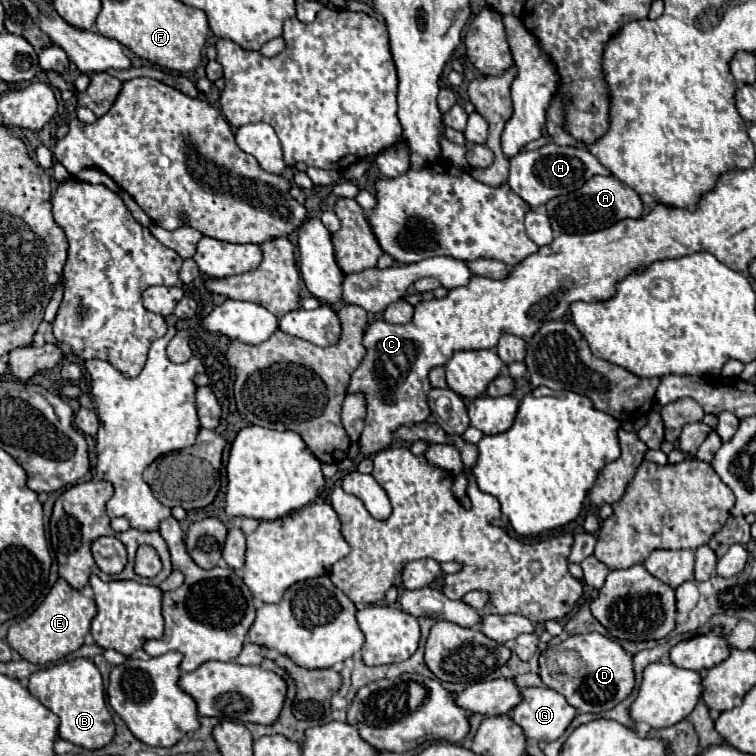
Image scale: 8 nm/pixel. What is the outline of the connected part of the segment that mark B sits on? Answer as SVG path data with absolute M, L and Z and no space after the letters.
M75 658L69 662L59 662L45 670L31 674L29 692L51 712L59 716L59 736L83 746L87 750L97 750L107 746L115 736L115 724L105 702L105 688L99 668L89 658Z

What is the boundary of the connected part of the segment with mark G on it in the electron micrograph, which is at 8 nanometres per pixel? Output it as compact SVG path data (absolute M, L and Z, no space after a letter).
M543 686L543 688L525 688L523 700L515 710L511 710L511 718L523 728L527 738L535 738L539 742L557 740L577 710L563 698L563 694Z

